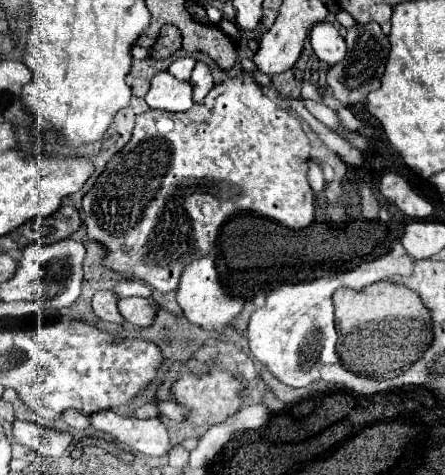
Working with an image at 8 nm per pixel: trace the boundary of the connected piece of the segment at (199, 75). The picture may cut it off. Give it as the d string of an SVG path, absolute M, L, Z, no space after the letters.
M197 61L195 69L193 69L193 75L191 75L191 83L193 83L193 101L195 103L201 103L203 97L213 89L213 77L211 77L211 69L203 63L203 61Z

